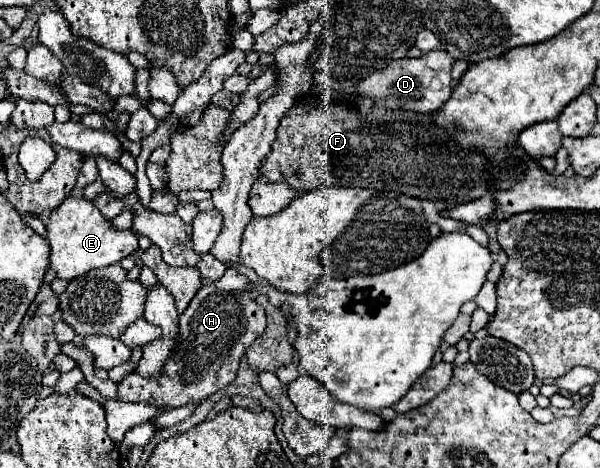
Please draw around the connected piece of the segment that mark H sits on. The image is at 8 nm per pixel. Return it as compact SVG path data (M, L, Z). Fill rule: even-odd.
M202 287L180 315L180 335L162 375L144 379L136 371L118 383L118 399L130 403L164 405L166 409L182 407L192 401L204 401L236 379L238 363L248 345L266 329L264 309L252 301L248 291L224 293L216 287Z

